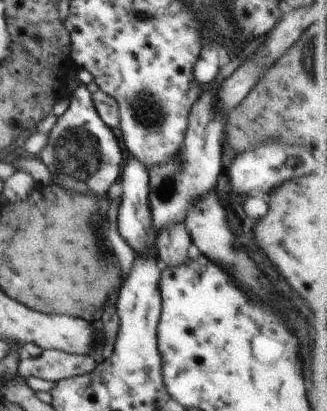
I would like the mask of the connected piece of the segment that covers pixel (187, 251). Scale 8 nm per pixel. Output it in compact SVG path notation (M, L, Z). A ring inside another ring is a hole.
M183 222L170 224L160 230L156 239L157 258L165 266L180 266L187 262L194 252L194 244Z

